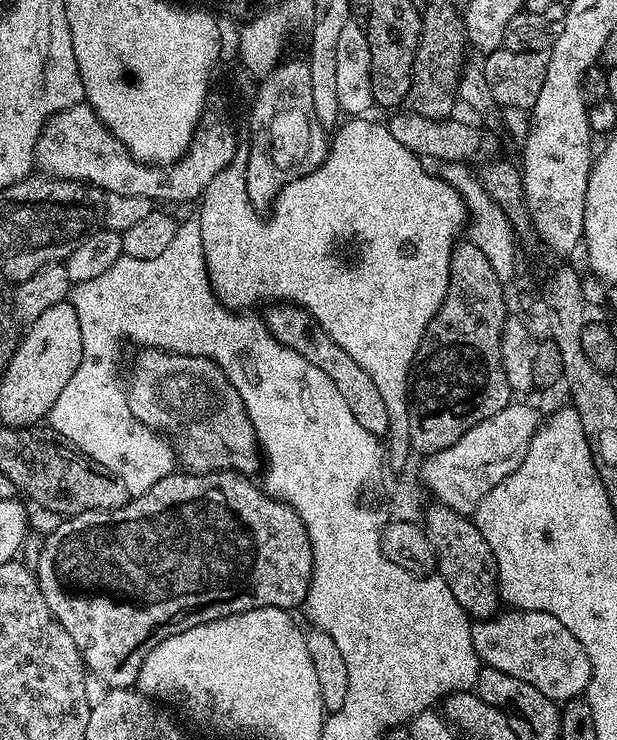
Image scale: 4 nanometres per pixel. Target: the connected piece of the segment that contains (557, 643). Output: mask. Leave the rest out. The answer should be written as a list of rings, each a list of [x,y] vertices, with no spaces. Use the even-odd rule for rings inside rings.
[[[504,610],[486,620],[475,621],[470,628],[471,636],[477,661],[484,660],[480,662],[494,670],[502,670],[502,674],[510,674],[510,678],[522,678],[522,682],[530,682],[530,686],[534,686],[534,690],[542,690],[546,698],[563,702],[577,699],[581,694],[587,693],[590,679],[588,661],[583,651],[578,650],[576,639],[568,635],[566,626],[562,626],[562,622],[554,618],[554,614]]]

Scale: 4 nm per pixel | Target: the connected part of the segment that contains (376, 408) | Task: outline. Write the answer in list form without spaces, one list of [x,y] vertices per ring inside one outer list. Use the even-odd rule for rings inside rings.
[[[287,302],[277,303],[269,308],[272,309],[262,316],[269,334],[282,346],[293,348],[295,352],[302,354],[306,362],[318,366],[318,370],[322,370],[322,374],[326,374],[326,378],[330,378],[330,382],[338,386],[338,394],[346,398],[346,406],[350,406],[350,414],[354,414],[362,430],[377,438],[387,437],[386,402],[382,402],[382,394],[378,394],[378,386],[374,386],[374,378],[370,378],[370,374],[366,374],[366,370],[362,370],[362,366],[358,366],[358,362],[354,362],[354,358],[350,358],[350,354],[346,354],[346,350],[342,350],[342,346],[338,346],[338,342],[334,342],[334,338],[330,338],[330,334],[326,334],[320,323],[303,308]]]

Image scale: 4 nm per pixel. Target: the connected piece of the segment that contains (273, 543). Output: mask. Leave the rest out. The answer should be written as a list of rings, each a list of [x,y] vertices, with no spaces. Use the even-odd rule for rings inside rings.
[[[176,470],[172,475],[154,482],[154,486],[146,490],[146,494],[131,497],[123,508],[115,508],[109,512],[87,512],[61,519],[60,525],[45,538],[44,545],[40,548],[40,557],[37,558],[36,565],[34,564],[42,598],[46,598],[46,606],[50,606],[52,617],[62,626],[62,630],[66,630],[66,634],[70,634],[74,646],[78,646],[85,669],[108,688],[133,687],[146,654],[150,654],[150,650],[154,650],[154,646],[158,646],[166,638],[182,634],[182,630],[190,630],[206,622],[259,608],[292,610],[295,604],[296,607],[303,605],[304,599],[308,597],[308,586],[312,581],[312,547],[300,515],[289,504],[283,504],[275,496],[268,495],[259,483],[251,484],[252,480],[245,475],[232,474],[228,477],[228,489],[224,489],[212,484],[211,475]]]

